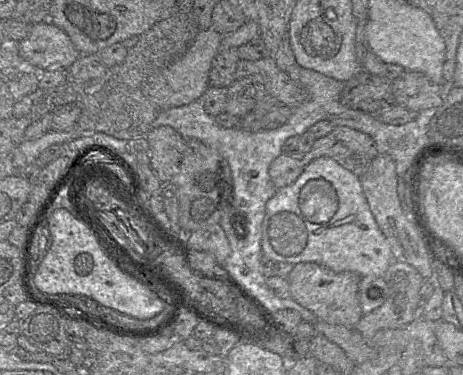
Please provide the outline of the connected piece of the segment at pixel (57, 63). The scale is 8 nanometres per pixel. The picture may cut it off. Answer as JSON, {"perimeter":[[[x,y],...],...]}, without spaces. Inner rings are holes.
{"perimeter":[[[50,20],[33,24],[30,34],[18,43],[18,52],[39,73],[51,68],[68,69],[81,56],[69,36]]]}

